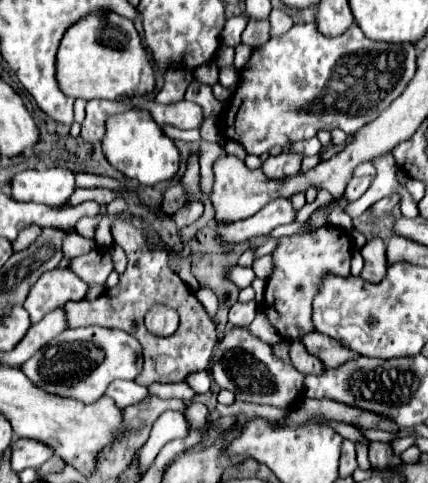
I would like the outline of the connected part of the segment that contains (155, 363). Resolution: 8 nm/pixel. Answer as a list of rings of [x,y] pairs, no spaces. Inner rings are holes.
[[[137,216],[131,220],[117,220],[111,224],[111,236],[113,242],[119,244],[127,254],[127,268],[119,276],[119,284],[113,290],[107,290],[101,298],[89,302],[67,302],[65,304],[65,316],[67,316],[67,328],[81,328],[81,326],[105,326],[105,328],[119,328],[131,336],[135,336],[143,348],[143,370],[135,378],[137,384],[149,386],[153,382],[181,382],[187,374],[205,370],[211,362],[213,348],[217,344],[217,332],[215,324],[205,312],[205,308],[199,304],[199,300],[191,294],[191,290],[181,282],[177,274],[173,274],[167,266],[167,252],[165,250],[147,250],[147,240],[153,238],[163,244],[161,238]],[[157,300],[165,306],[175,308],[181,322],[173,336],[169,338],[153,338],[147,328],[143,326],[145,314],[151,310],[151,306],[157,304]]]

